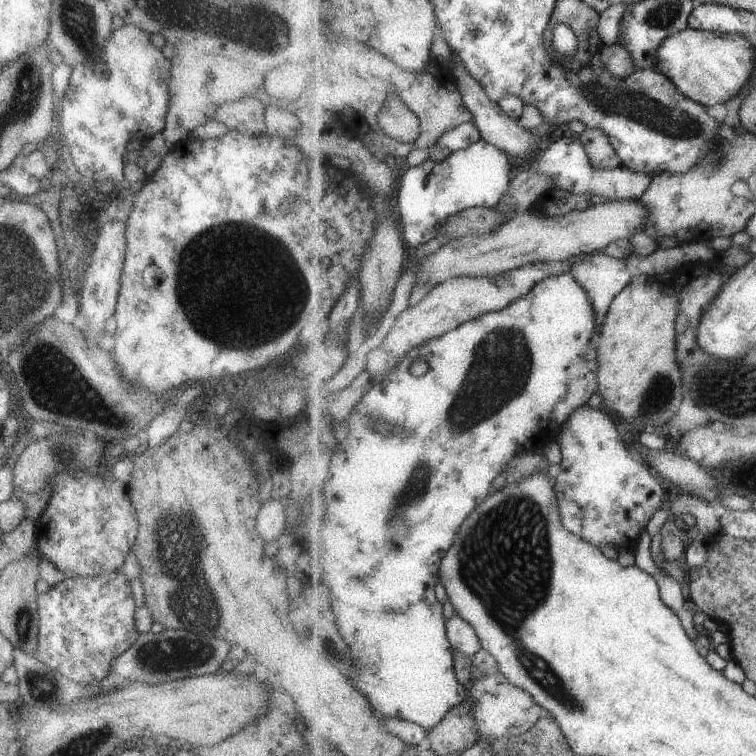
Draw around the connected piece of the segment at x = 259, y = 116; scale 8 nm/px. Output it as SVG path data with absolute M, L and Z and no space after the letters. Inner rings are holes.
M251 95L236 102L222 103L213 116L213 120L223 122L230 130L234 129L249 135L267 133L264 104Z

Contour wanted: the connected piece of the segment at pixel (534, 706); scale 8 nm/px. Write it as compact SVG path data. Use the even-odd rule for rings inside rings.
M502 670L492 675L485 675L473 684L468 699L473 702L481 738L497 740L529 733L544 716L544 707L536 702L535 696L530 691L512 684Z

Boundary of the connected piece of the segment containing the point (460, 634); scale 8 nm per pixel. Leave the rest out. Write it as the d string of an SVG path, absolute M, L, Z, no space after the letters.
M456 612L447 621L449 637L455 650L472 657L484 648L476 627L460 613Z

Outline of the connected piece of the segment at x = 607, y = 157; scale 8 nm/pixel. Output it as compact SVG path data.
M587 127L580 139L587 146L597 169L616 170L624 165L623 158L618 154L610 135L604 130Z

